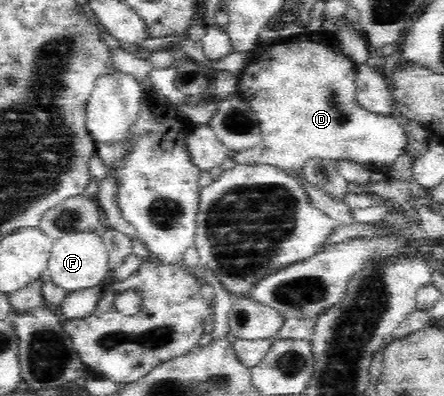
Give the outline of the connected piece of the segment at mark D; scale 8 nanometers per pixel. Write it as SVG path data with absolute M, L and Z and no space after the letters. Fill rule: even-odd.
M303 31L291 40L282 40L274 46L263 45L251 54L251 64L243 70L243 74L237 76L235 92L257 115L262 141L253 148L236 152L234 160L237 164L270 164L296 176L311 158L330 161L345 158L368 165L374 170L388 163L393 165L406 152L408 135L400 124L401 118L397 114L377 114L358 103L355 63L341 50L340 44L329 31Z

